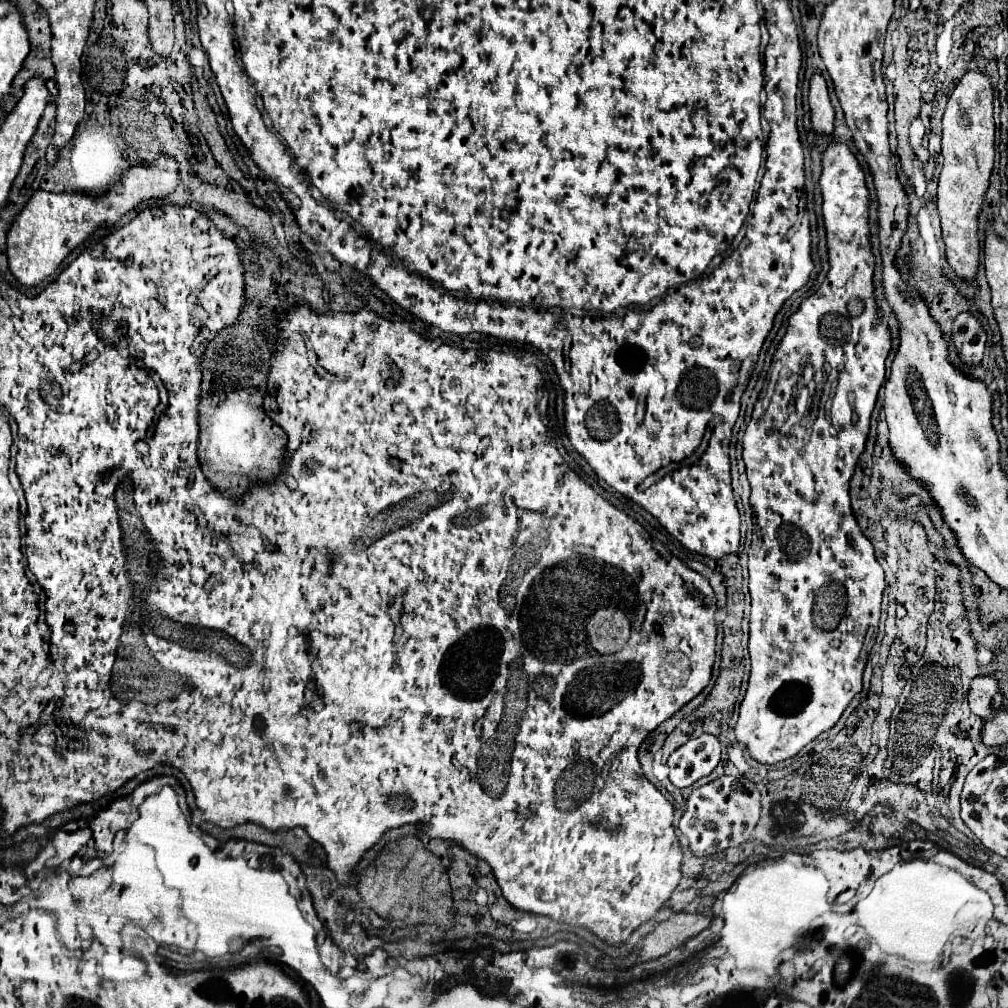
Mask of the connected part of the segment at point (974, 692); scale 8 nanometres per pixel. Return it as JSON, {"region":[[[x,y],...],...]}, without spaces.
{"region":[[[984,674],[984,676],[976,676],[970,682],[970,690],[968,690],[968,704],[970,710],[978,716],[984,718],[984,714],[988,714],[988,708],[992,704],[994,694],[998,694],[1000,690],[1000,682],[998,676],[992,674]]]}

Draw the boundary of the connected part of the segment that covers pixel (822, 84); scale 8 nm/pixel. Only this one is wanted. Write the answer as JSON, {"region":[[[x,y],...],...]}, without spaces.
{"region":[[[812,76],[808,102],[810,102],[812,130],[814,130],[818,136],[830,138],[832,132],[834,132],[834,120],[836,120],[836,116],[834,116],[834,108],[832,108],[832,104],[830,104],[826,80],[824,80],[822,76]]]}

